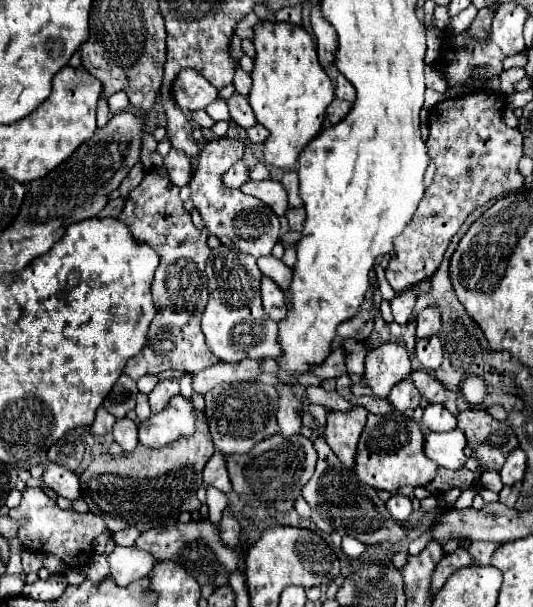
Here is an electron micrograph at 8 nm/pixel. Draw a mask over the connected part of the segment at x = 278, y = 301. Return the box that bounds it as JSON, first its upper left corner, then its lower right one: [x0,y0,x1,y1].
[262,276,286,322]

